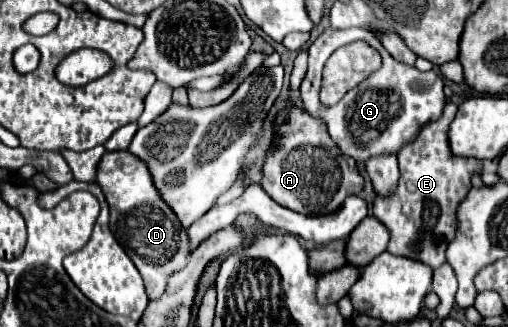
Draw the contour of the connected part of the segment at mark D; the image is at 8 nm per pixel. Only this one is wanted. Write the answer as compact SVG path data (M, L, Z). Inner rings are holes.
M129 150L103 154L97 168L97 184L111 208L111 232L141 272L149 298L159 298L165 292L167 276L185 266L189 256L187 230L185 236L181 236L181 222L177 222L177 216L171 206L163 202L161 194L157 194L149 168L141 158L129 154Z

